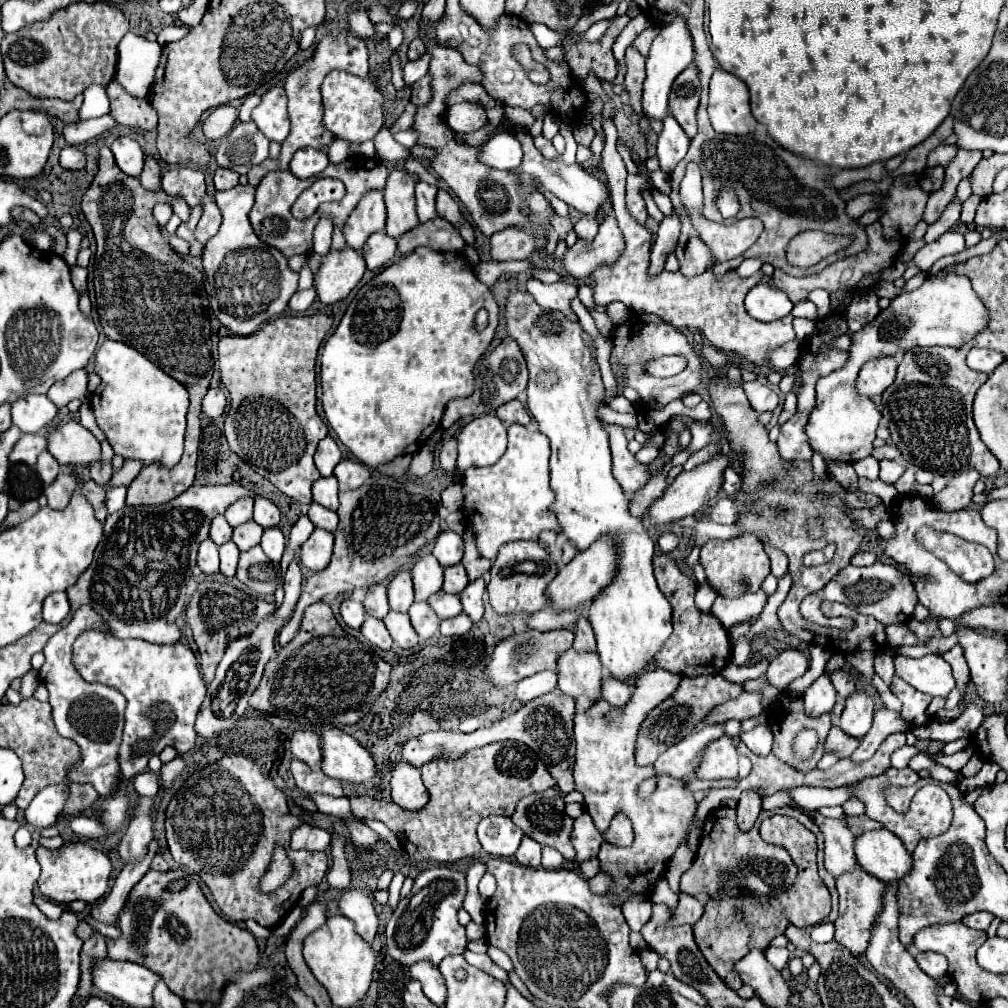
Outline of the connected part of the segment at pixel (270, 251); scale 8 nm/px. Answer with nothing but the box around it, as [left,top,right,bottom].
[201,186,299,336]

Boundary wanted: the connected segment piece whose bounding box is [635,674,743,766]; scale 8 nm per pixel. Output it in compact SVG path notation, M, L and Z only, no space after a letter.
M721 674L715 676L697 676L697 678L683 678L679 688L657 708L649 712L645 722L641 724L639 738L637 738L637 750L635 760L639 766L653 764L659 754L663 754L669 746L681 742L689 734L695 732L695 728L709 716L709 712L719 706L721 702L733 700L743 692L741 684L733 684L725 680Z

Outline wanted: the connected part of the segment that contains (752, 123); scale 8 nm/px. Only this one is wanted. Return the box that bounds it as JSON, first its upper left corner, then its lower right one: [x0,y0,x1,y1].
[709,68,757,134]

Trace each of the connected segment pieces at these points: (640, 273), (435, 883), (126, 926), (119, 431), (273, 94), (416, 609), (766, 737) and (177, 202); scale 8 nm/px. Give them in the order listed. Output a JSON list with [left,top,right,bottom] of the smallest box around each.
[[587,94,795,364],[385,866,467,968],[107,870,259,1004],[89,340,189,468],[253,88,289,142],[409,602,439,638],[741,724,773,756],[169,198,191,222]]

